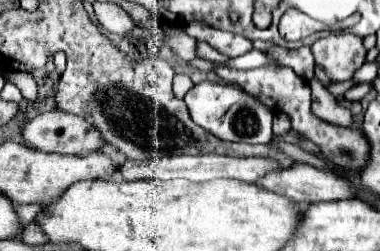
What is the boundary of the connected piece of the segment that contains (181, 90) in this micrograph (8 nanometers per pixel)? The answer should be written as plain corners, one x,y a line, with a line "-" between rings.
176,74
174,76
174,92
176,92
176,98
184,98
184,94
192,88
192,80
186,76
186,74

